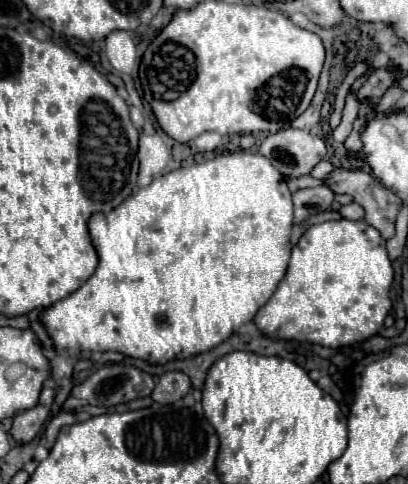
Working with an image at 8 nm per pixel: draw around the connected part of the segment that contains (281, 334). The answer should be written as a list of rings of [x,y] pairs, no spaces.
[[[348,219],[312,225],[292,249],[284,279],[254,321],[270,339],[296,339],[324,347],[354,345],[382,329],[392,309],[392,281],[392,261],[374,227]]]

